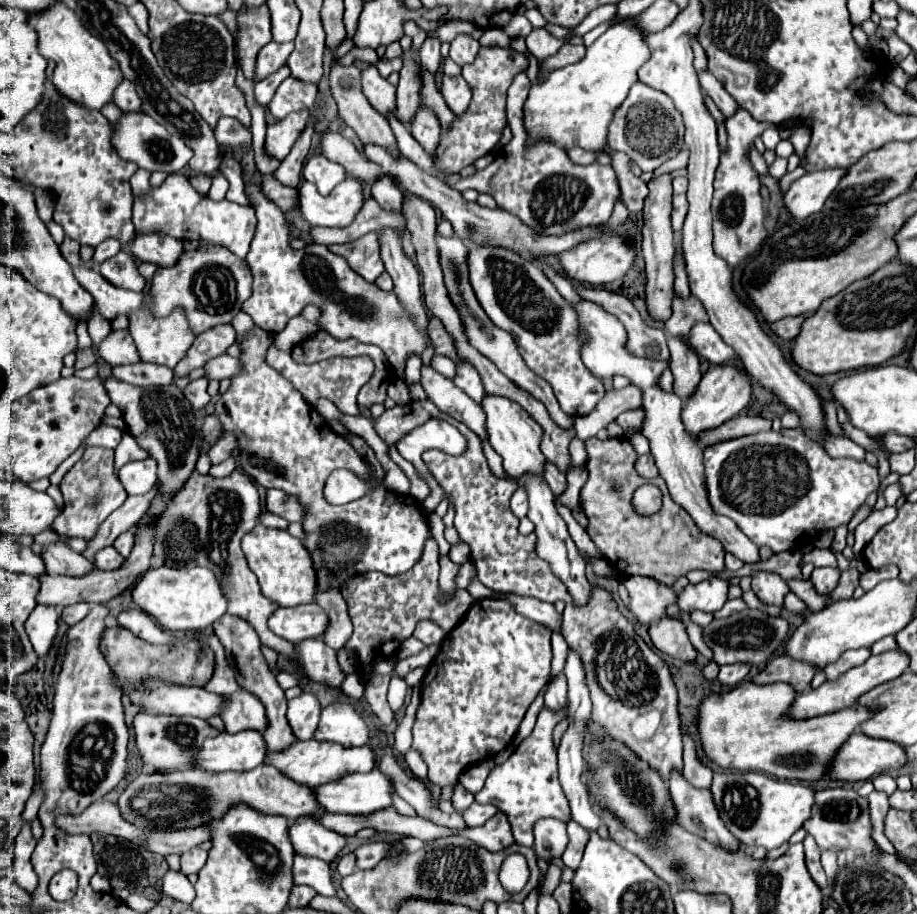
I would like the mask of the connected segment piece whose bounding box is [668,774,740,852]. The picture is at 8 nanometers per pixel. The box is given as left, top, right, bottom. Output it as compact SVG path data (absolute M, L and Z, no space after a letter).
M682 774L670 776L668 790L674 802L678 826L712 844L720 844L728 852L740 850L740 842L720 820L710 790L694 790L694 786L690 786Z

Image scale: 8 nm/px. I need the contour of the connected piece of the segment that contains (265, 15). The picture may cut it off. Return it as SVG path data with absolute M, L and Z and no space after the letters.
M260 6L258 10L240 10L238 12L238 54L244 76L248 80L254 78L256 56L262 46L272 40L270 32L270 12L268 6Z

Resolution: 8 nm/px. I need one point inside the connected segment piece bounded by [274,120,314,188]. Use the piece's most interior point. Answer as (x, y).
(288, 173)

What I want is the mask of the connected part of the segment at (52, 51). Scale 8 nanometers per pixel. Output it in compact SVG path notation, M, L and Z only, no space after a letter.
M56 2L54 6L50 6L50 10L46 10L42 14L30 14L30 20L28 22L38 32L38 50L40 50L40 54L44 58L56 62L56 70L54 70L54 76L52 76L52 84L58 90L58 94L62 94L64 98L68 98L74 104L80 104L80 106L84 106L88 110L100 110L100 108L104 108L106 104L112 102L114 90L122 82L120 66L110 56L108 48L98 38L94 38L82 26L82 22L78 22L78 16L68 6L62 6L62 2Z

